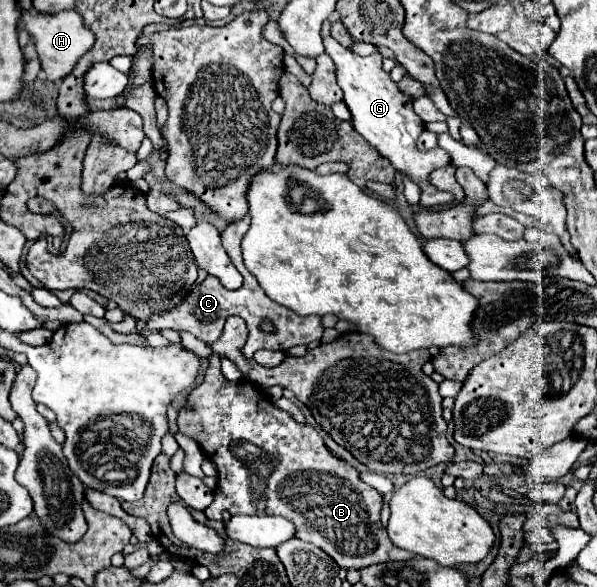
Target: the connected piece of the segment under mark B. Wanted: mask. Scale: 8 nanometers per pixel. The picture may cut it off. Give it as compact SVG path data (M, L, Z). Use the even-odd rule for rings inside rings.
M212 353L212 355L208 357L208 361L210 361L210 367L206 369L204 383L200 383L200 385L196 385L196 387L192 389L192 393L188 395L188 407L182 409L182 411L178 413L178 429L180 429L180 433L186 435L186 437L190 437L190 439L194 439L194 441L202 447L202 451L206 453L206 457L210 457L210 459L218 465L218 485L216 485L216 489L214 489L214 501L212 501L210 507L204 511L208 519L220 519L220 515L222 515L224 511L230 513L230 515L242 513L242 515L280 515L280 517L286 517L286 519L290 519L290 521L296 525L298 539L308 541L308 543L320 547L320 549L326 551L340 567L346 567L346 569L362 569L362 567L370 567L370 565L378 565L378 563L388 563L388 561L408 561L408 559L414 557L414 553L402 551L402 549L398 549L396 545L392 545L392 541L388 539L386 531L382 529L382 525L380 525L382 495L380 495L374 487L366 485L366 483L360 479L358 471L356 471L350 463L346 463L346 461L342 461L342 459L330 455L328 447L324 445L322 437L318 435L318 431L316 431L312 425L308 425L308 423L298 423L298 421L292 417L292 413L288 413L288 411L276 407L276 405L264 395L264 389L258 387L258 385L254 385L252 381L228 381L226 377L222 377L222 371L220 371L220 355L218 355L218 353Z

